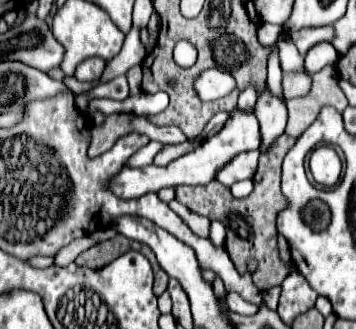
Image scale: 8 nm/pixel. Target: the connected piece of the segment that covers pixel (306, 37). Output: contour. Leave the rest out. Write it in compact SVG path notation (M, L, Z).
M328 25L328 27L310 27L310 29L300 29L300 31L292 31L290 33L294 45L298 47L300 55L306 55L316 43L322 43L322 41L332 41L334 39L334 27Z

